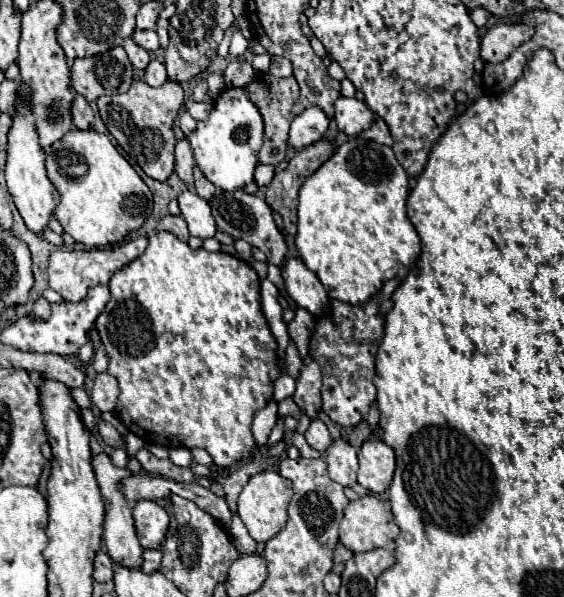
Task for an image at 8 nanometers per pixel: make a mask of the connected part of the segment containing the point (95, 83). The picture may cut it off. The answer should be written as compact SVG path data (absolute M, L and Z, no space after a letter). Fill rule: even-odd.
M112 48L100 56L78 58L72 64L72 88L86 100L124 94L134 82L134 66L124 48Z

